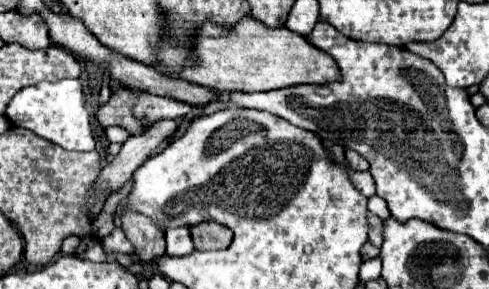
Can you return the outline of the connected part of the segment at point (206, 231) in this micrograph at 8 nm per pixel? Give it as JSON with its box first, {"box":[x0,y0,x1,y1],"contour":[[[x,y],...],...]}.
{"box":[190,222,232,250],"contour":[[[216,222],[194,224],[190,226],[190,234],[194,240],[194,248],[198,250],[224,250],[232,242],[232,230]]]}

